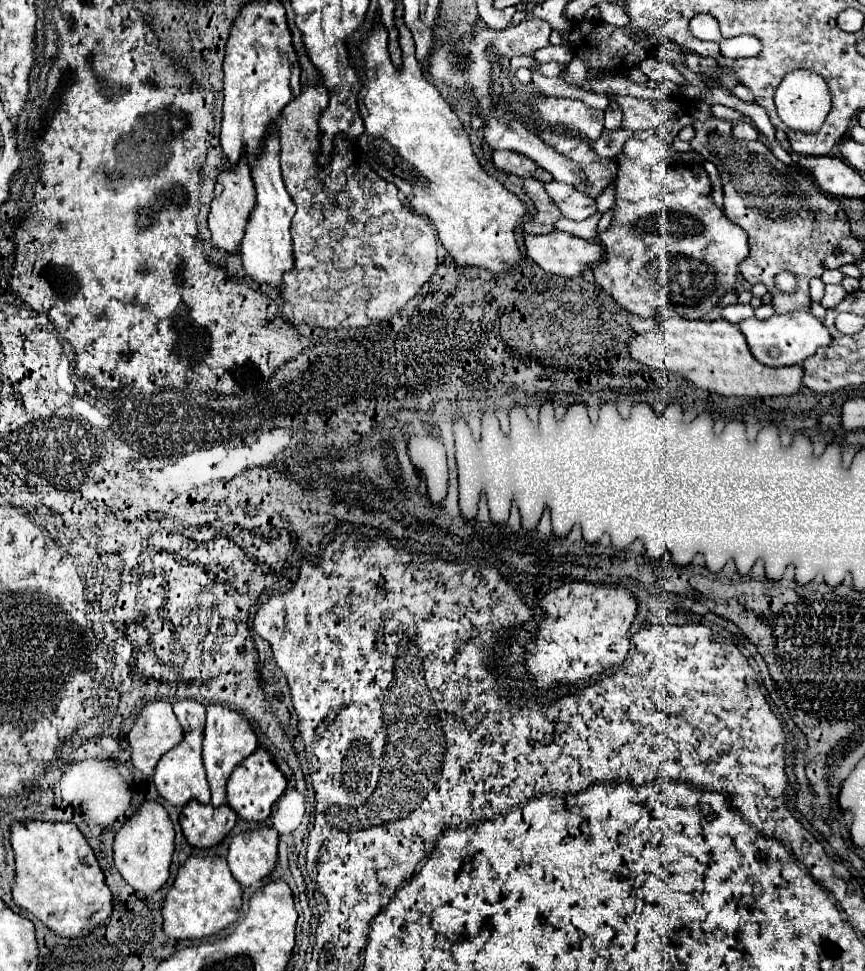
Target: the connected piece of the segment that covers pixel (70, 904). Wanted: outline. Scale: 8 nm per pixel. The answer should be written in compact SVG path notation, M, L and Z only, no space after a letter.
M42 820L14 822L10 826L10 844L16 864L12 898L20 908L34 914L64 938L82 936L108 920L108 914L112 914L112 896L98 860L76 824Z

